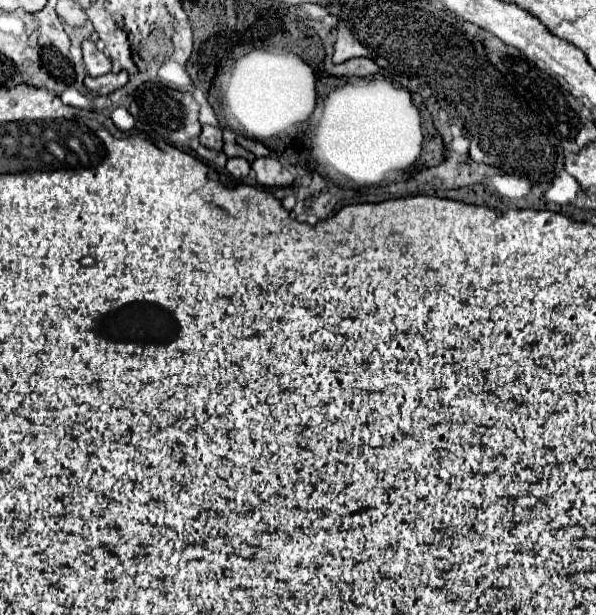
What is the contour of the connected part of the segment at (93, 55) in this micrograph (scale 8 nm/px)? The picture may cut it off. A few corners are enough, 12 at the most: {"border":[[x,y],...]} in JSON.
{"border":[[94,42],[82,44],[86,70],[102,76],[112,70],[108,56]]}

